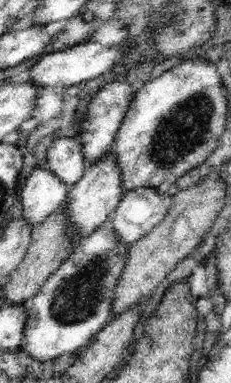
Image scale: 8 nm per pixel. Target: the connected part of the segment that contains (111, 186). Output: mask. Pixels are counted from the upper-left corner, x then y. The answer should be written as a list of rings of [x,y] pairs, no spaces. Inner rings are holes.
[[[107,151],[101,159],[87,165],[82,178],[70,187],[66,201],[68,201],[70,223],[74,225],[74,231],[76,231],[74,244],[77,244],[78,240],[90,233],[92,229],[98,228],[99,225],[105,224],[110,219],[123,196],[121,180],[120,163],[112,151]]]

